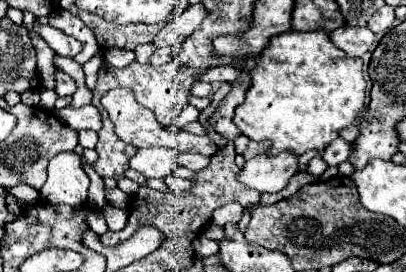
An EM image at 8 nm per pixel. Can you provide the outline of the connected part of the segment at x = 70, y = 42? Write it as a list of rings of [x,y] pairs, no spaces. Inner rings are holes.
[[[36,24],[34,30],[36,30],[36,32],[46,40],[46,44],[48,44],[56,54],[60,54],[60,56],[76,56],[76,54],[82,50],[82,44],[80,44],[76,38],[64,34],[64,32],[58,30],[58,28]]]

